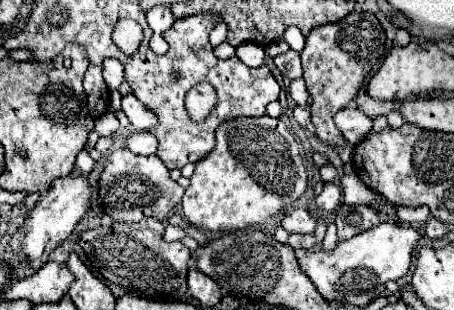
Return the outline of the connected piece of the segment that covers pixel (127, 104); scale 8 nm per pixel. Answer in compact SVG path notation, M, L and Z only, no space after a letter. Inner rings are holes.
M128 94L122 96L122 110L128 116L130 124L134 126L136 132L146 132L154 126L158 126L158 116L154 116L154 112L150 112L142 102L138 102L136 96Z

